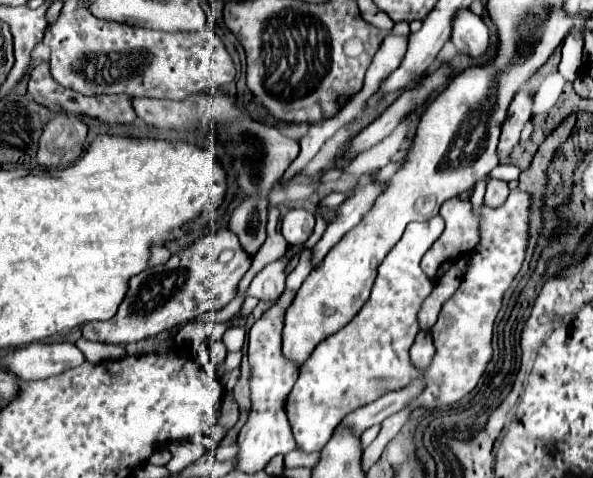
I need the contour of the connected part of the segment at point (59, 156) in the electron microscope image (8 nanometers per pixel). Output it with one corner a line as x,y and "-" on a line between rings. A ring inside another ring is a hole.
59,113
43,129
37,163
45,169
69,167
81,155
87,139
87,127
77,119

